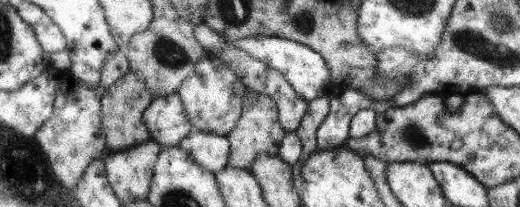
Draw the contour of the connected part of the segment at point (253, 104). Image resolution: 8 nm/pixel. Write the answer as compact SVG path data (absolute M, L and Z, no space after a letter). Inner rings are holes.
M247 90L245 97L243 97L243 106L244 109L237 126L227 135L227 140L230 142L228 166L250 171L255 159L260 154L265 153L271 156L278 156L287 131L280 126L277 105L267 95Z

